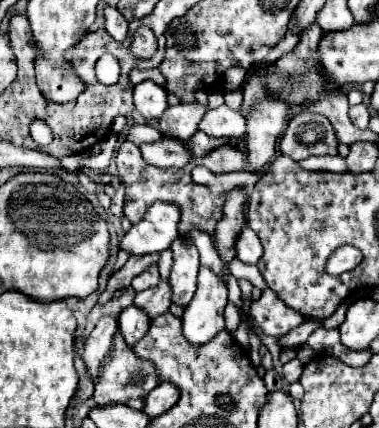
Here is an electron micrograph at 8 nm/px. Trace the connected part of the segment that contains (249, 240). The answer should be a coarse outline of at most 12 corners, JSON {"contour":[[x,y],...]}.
{"contour":[[252,229],[238,238],[237,258],[255,265],[263,247]]}

